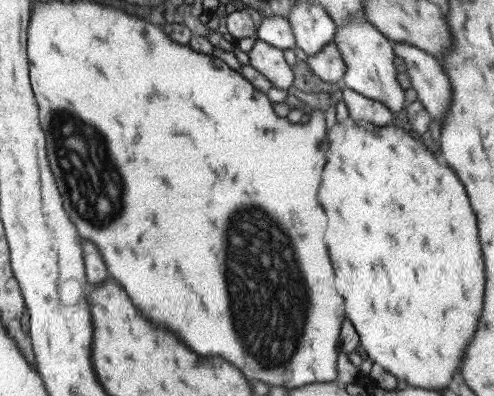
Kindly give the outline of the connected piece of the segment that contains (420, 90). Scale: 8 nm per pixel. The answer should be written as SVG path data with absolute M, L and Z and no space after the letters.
M393 41L392 45L393 53L406 63L405 72L417 92L417 100L424 105L434 120L441 123L452 96L451 84L442 63L409 42Z

